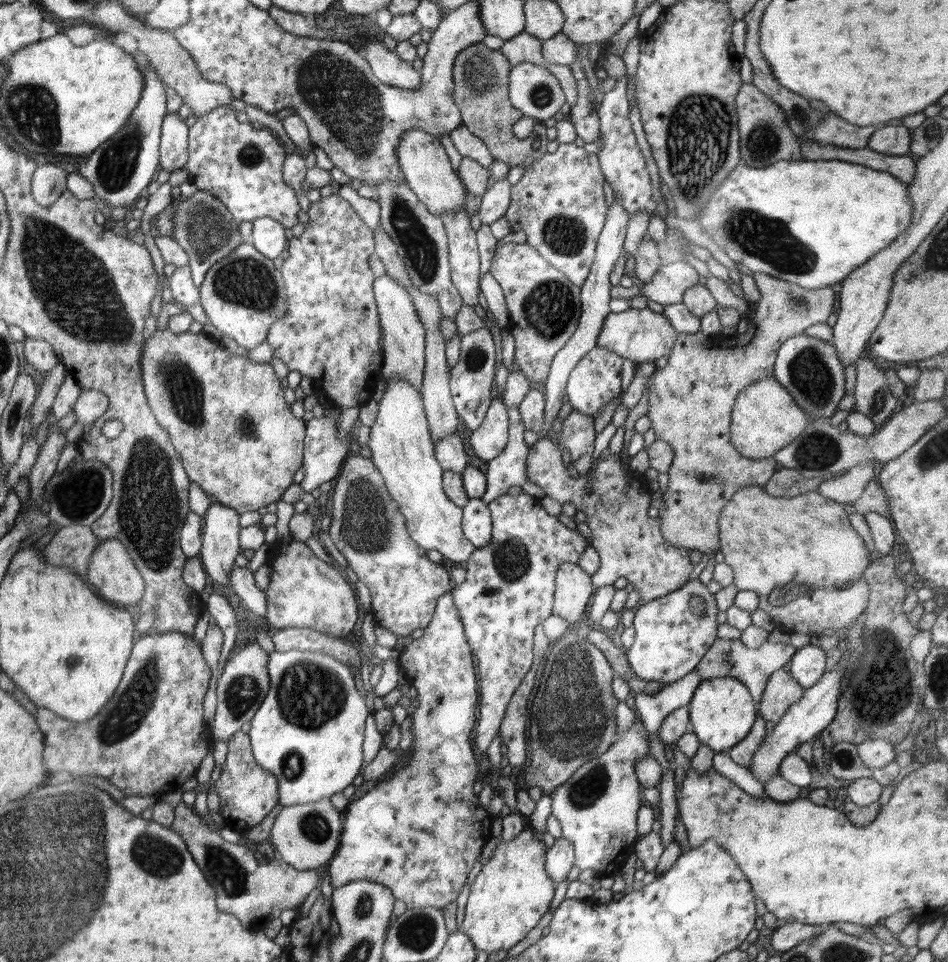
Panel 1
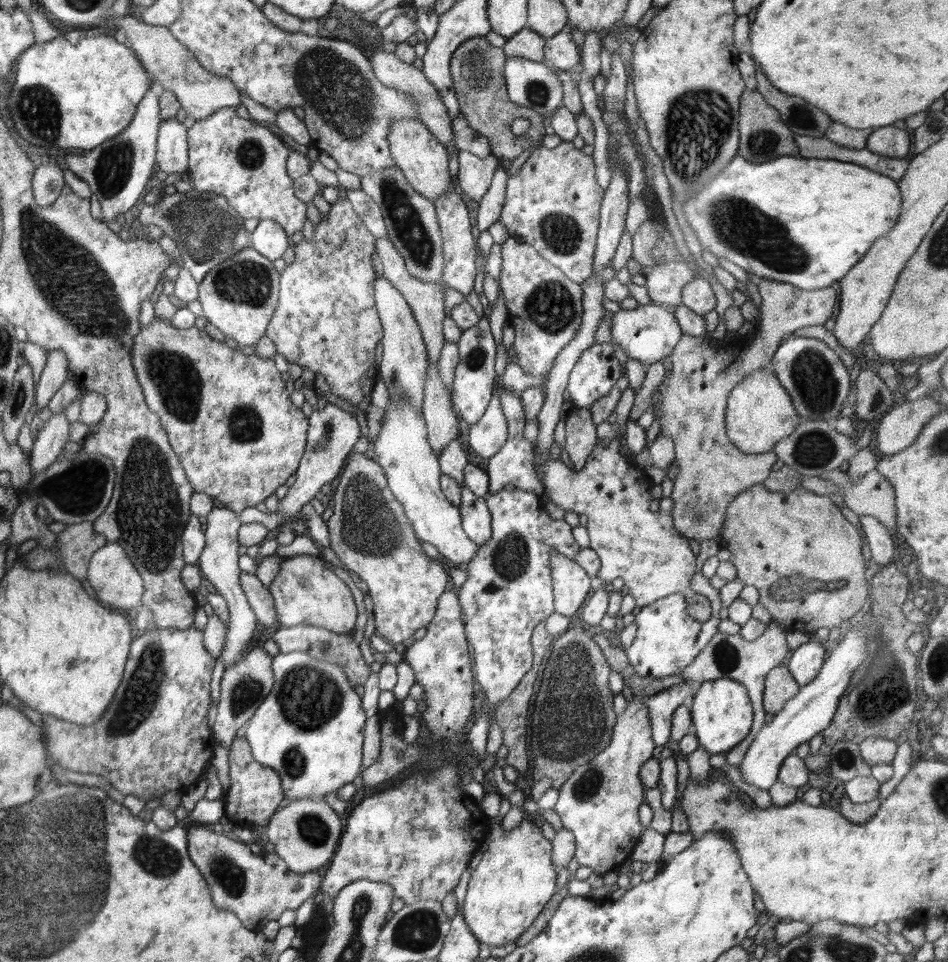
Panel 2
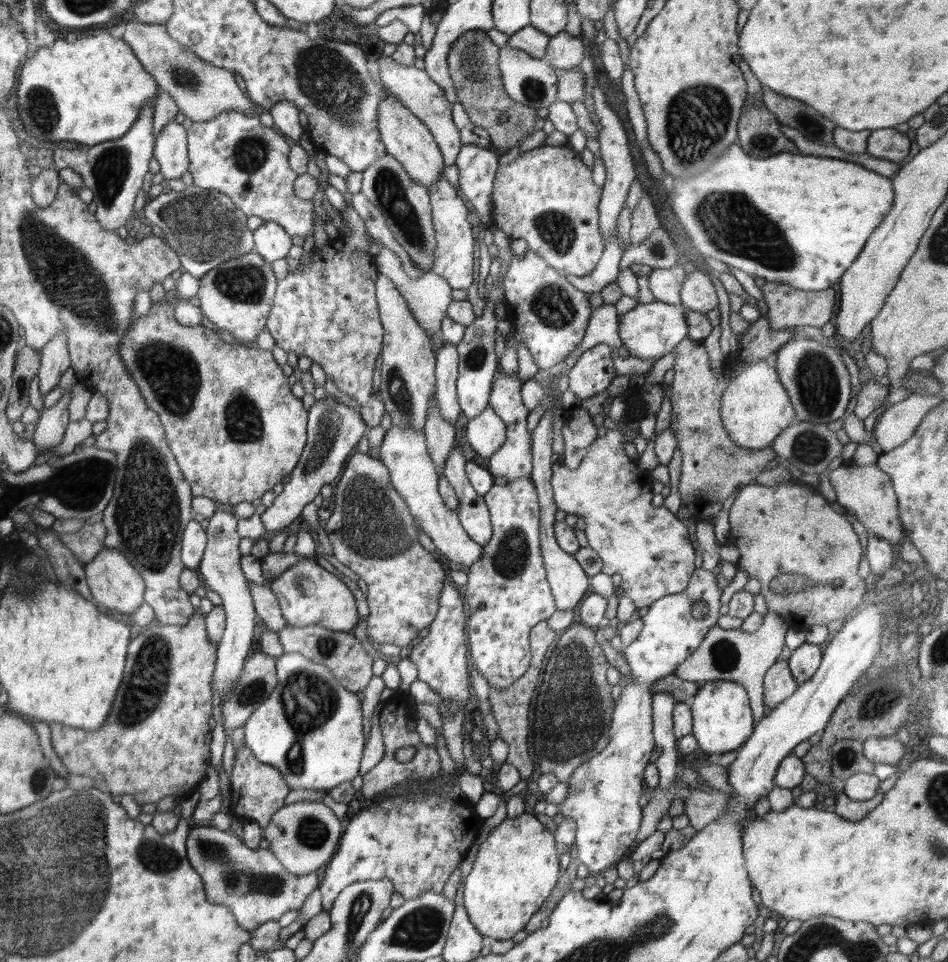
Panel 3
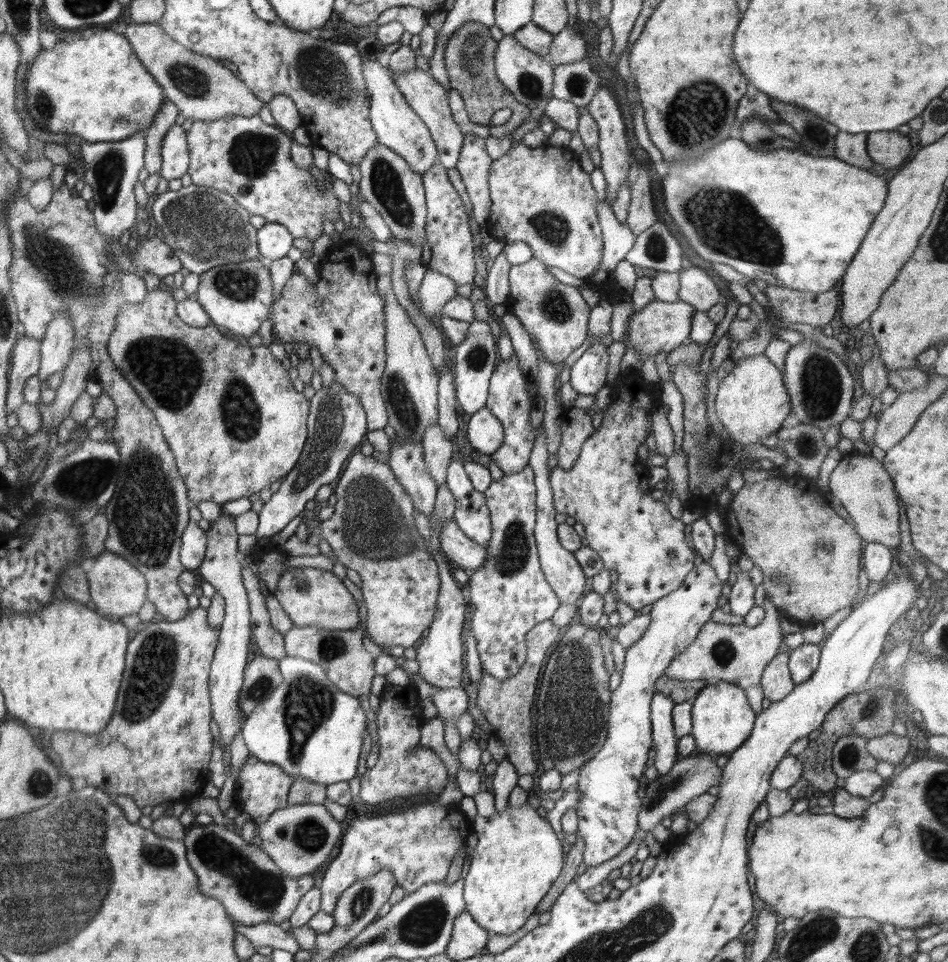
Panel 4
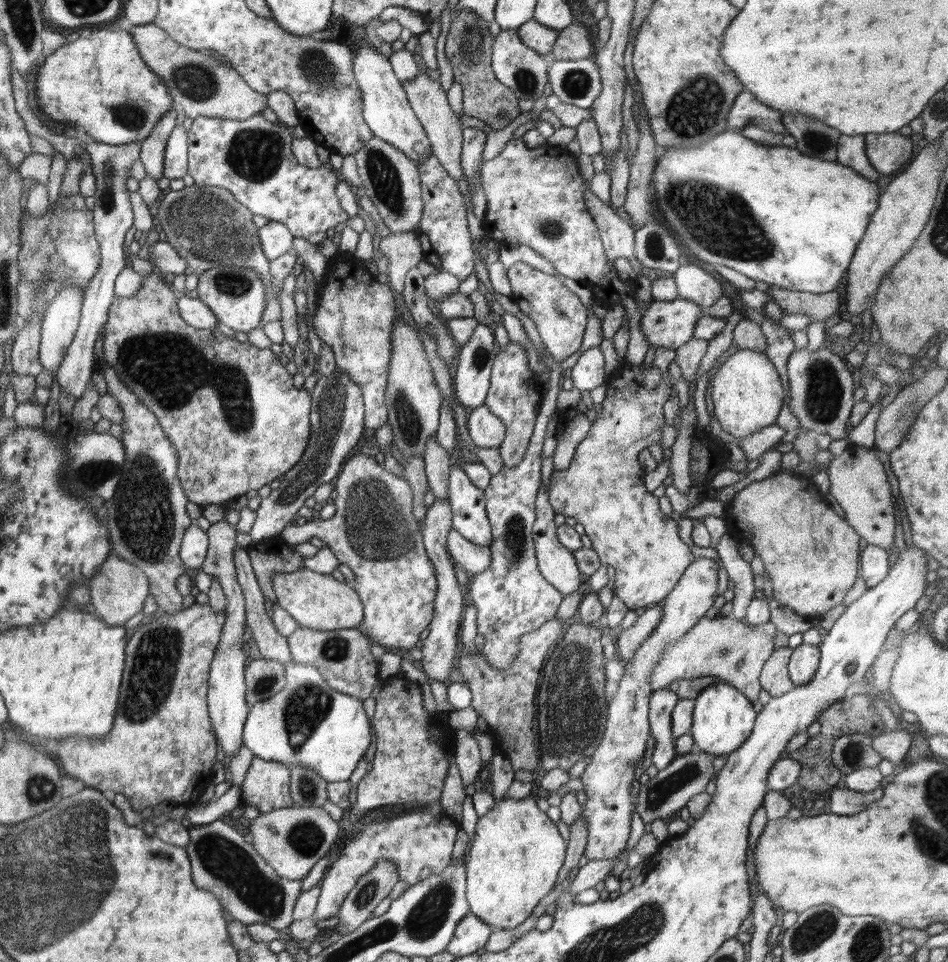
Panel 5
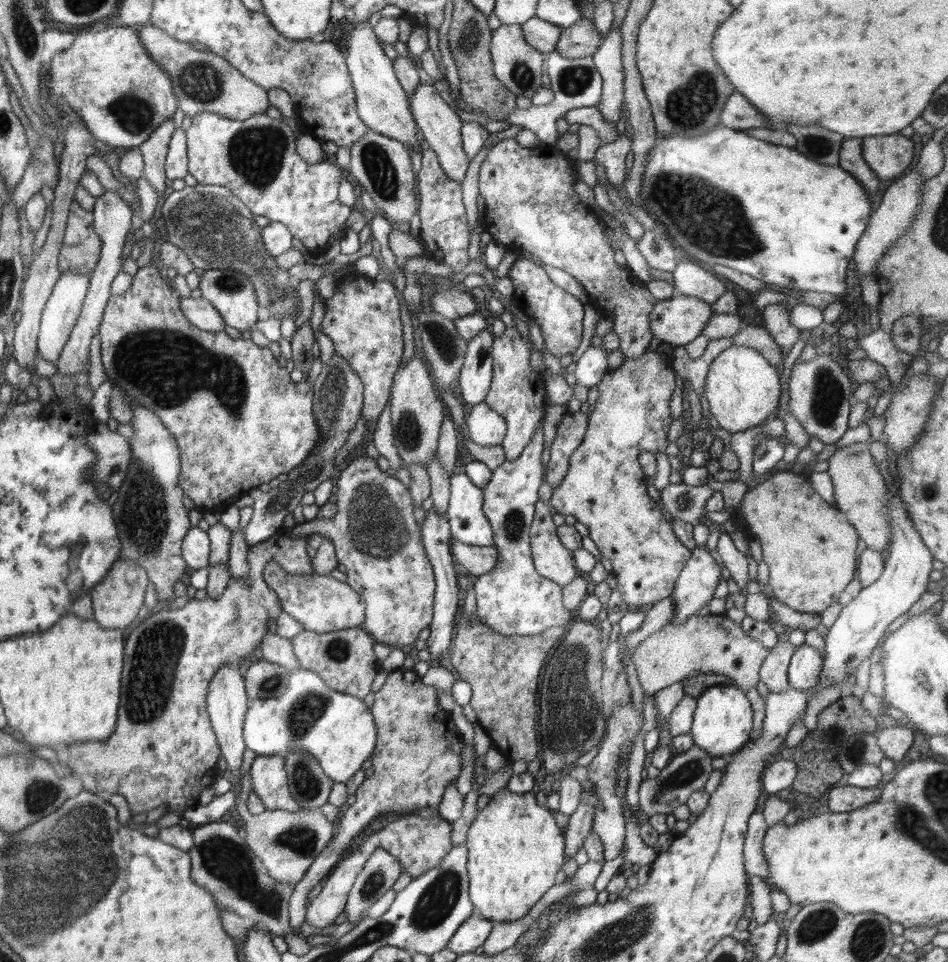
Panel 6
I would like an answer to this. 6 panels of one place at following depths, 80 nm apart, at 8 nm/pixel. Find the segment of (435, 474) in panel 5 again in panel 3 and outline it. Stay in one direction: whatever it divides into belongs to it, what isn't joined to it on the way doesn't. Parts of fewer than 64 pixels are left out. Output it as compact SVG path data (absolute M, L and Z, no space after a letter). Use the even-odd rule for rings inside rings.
M435 399L434 404L428 410L423 434L426 438L426 448L431 460L434 461L439 478L443 475L445 460L448 458L450 451L453 450L456 438L456 430L452 428L452 425L442 416Z

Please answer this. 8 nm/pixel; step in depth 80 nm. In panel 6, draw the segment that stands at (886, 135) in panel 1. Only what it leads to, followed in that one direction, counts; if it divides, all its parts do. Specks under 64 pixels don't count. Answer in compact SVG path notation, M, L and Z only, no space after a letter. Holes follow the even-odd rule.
M900 134L864 138L862 156L880 180L892 180L899 178L911 166L914 160L914 143Z

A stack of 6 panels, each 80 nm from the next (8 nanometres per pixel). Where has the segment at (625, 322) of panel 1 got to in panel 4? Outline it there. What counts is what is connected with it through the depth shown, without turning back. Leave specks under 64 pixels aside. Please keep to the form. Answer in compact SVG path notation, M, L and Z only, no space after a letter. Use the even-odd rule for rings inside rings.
M655 299L644 306L642 310L633 312L629 316L627 320L627 342L644 359L660 354L660 352L668 354L684 341L690 340L692 317L695 312L696 310L691 304L682 300L678 302L662 302Z

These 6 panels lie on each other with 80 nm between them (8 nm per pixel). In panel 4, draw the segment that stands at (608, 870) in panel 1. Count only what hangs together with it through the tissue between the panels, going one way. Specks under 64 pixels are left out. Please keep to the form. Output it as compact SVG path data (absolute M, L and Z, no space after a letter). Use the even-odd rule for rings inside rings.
M702 561L698 566L694 565L678 590L659 598L647 609L650 613L650 624L643 637L634 646L630 646L626 652L621 683L611 692L606 740L594 758L579 768L577 789L580 796L578 803L572 806L577 814L577 834L584 841L583 862L588 867L598 866L619 856L637 834L638 815L641 807L638 786L644 779L647 768L646 761L653 746L651 700L655 693L655 684L670 663L696 640L702 626L712 620L712 612L719 608L716 602L718 602L718 598L722 597L722 585L723 583L718 579L710 562Z

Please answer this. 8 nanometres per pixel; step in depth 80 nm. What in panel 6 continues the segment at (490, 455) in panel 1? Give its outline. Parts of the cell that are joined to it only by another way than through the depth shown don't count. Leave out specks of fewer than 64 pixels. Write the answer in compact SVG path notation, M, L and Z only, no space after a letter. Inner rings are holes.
M485 402L467 407L466 435L479 446L498 446L504 441L507 424Z

